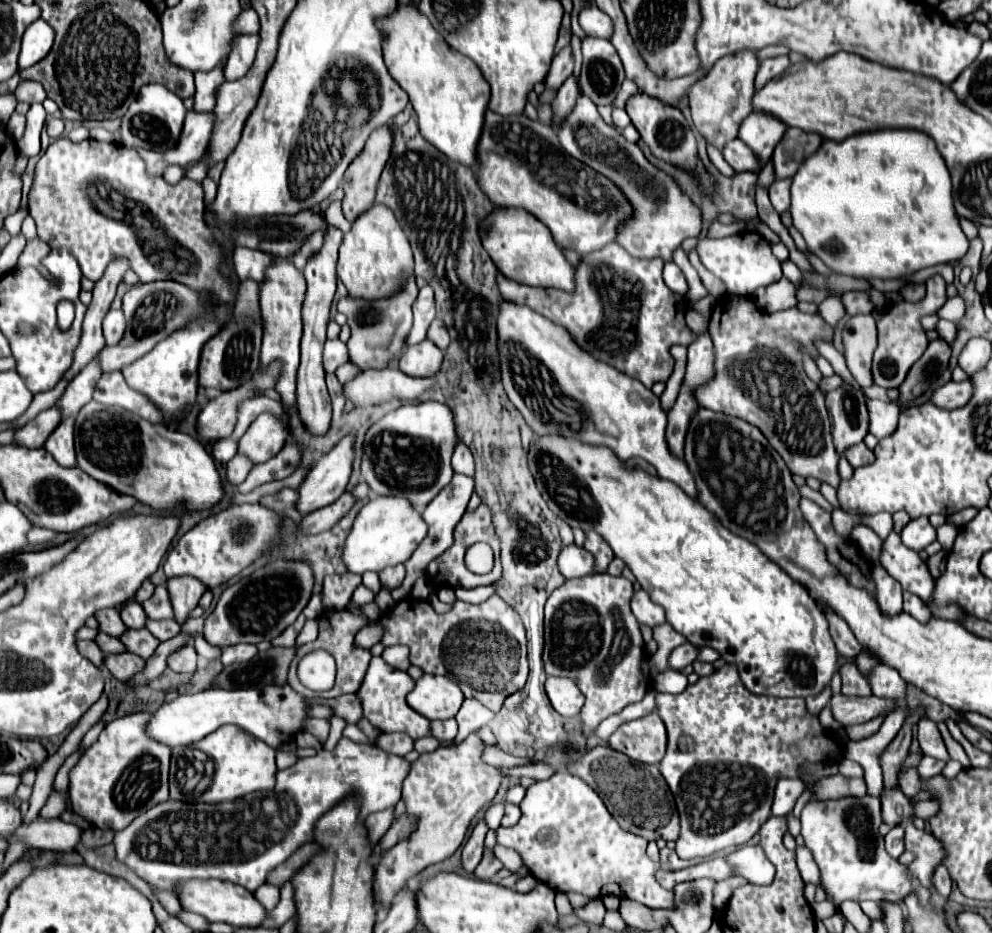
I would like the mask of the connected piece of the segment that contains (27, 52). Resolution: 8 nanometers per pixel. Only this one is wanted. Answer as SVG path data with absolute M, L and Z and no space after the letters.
M36 20L32 22L22 38L22 52L20 52L20 68L34 66L40 62L52 48L54 42L54 30L46 20Z

